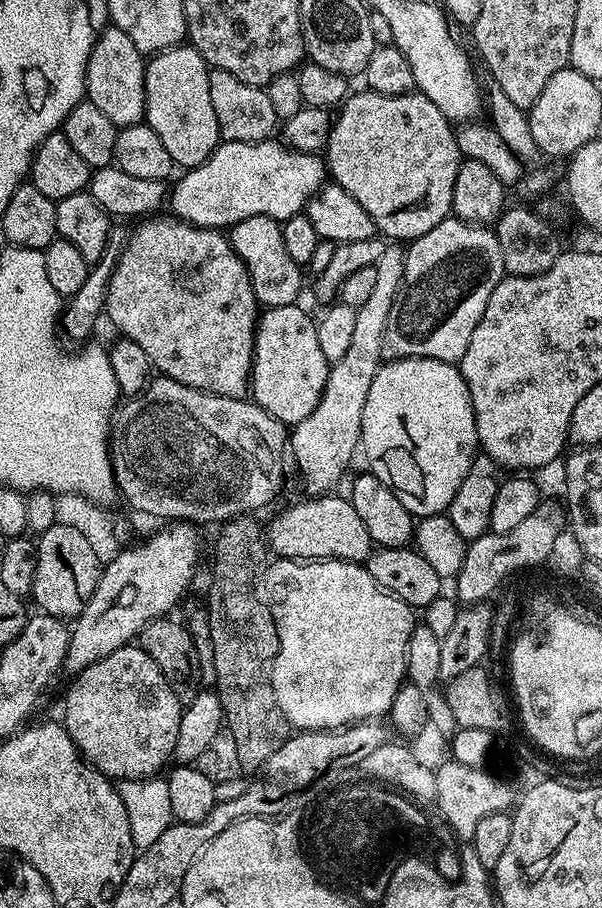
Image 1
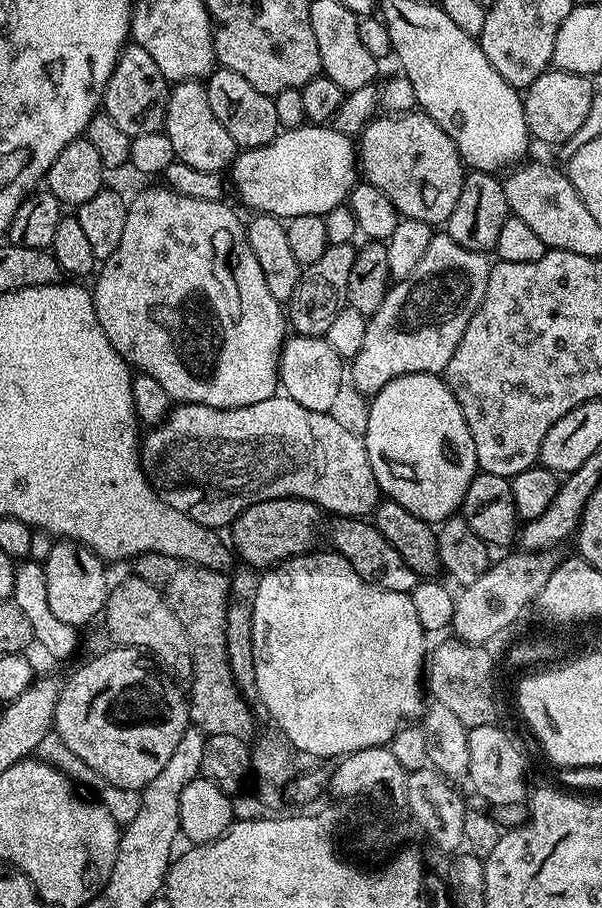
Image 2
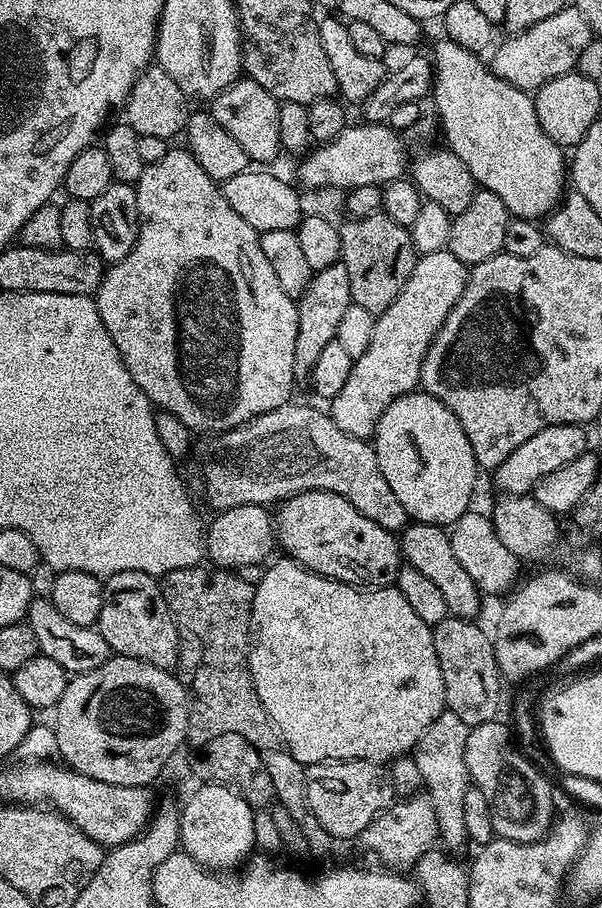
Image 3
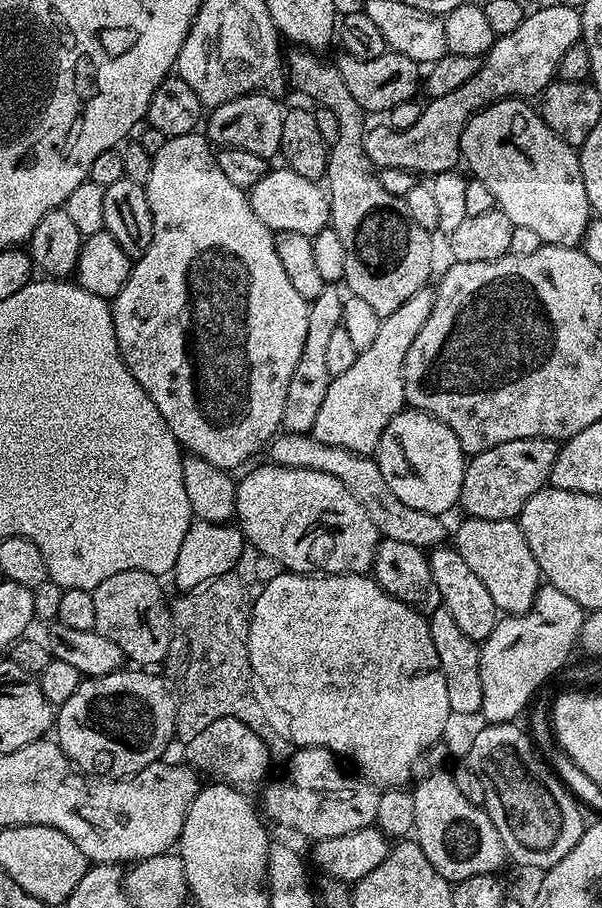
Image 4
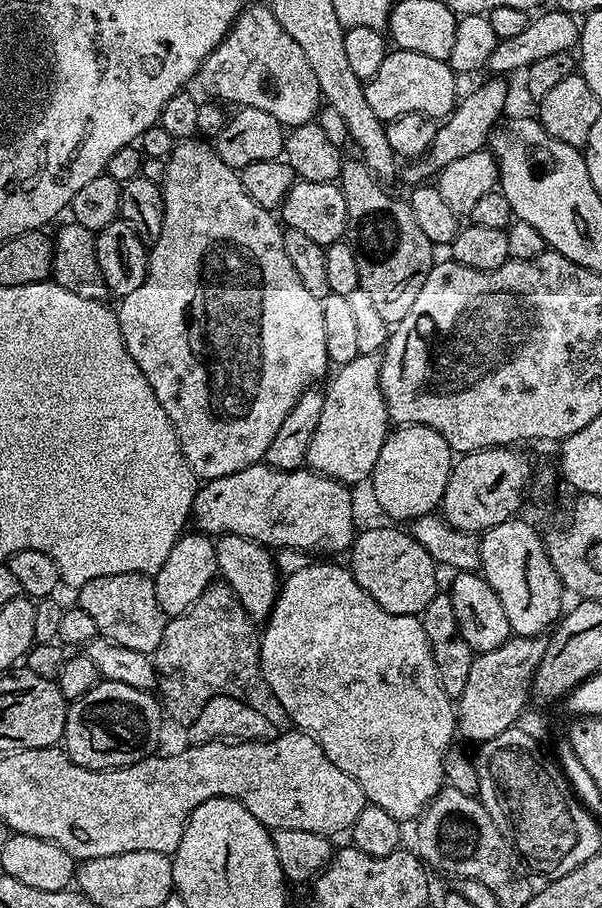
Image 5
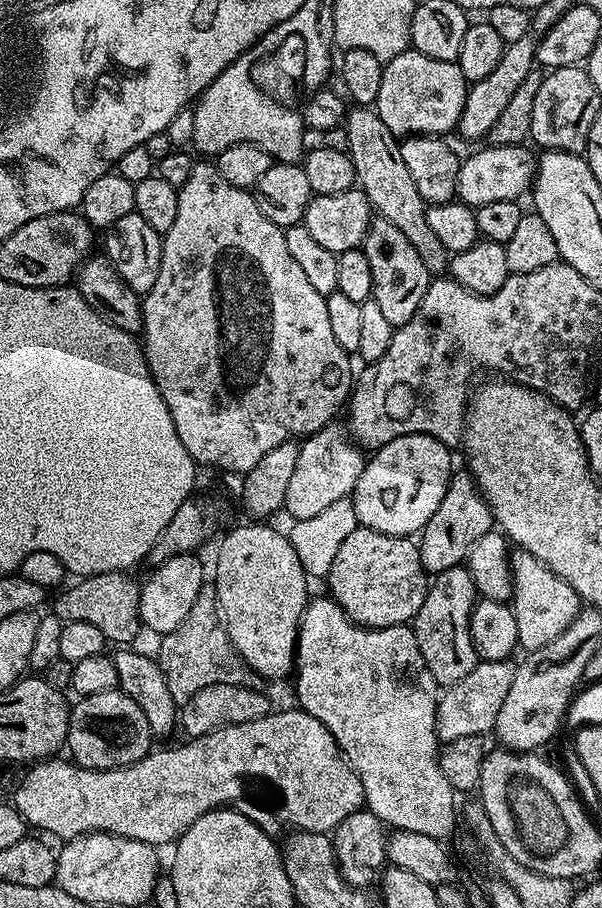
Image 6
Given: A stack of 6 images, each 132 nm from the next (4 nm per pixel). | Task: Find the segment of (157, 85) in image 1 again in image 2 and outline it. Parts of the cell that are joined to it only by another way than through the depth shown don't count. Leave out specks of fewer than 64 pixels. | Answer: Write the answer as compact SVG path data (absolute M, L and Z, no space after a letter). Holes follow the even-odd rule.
M181 80L171 85L162 130L170 138L170 146L174 146L176 160L194 166L194 170L199 172L223 173L236 158L238 149L234 138L230 138L226 126L214 118L207 87L199 80Z

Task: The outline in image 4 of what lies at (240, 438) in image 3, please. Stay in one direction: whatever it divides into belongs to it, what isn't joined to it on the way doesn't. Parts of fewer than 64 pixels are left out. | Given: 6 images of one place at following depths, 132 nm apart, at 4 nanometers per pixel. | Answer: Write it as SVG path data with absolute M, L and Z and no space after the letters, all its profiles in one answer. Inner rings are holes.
M281 431L272 437L267 445L267 459L274 464L281 464L284 468L309 468L322 470L326 474L334 474L362 502L366 514L370 514L370 522L379 530L381 537L394 542L410 542L410 546L418 546L425 550L441 547L444 540L444 520L441 517L414 510L397 498L394 490L386 486L386 478L382 478L382 470L376 465L371 455L351 452L333 444L323 444L312 437L311 434L303 436L293 432Z

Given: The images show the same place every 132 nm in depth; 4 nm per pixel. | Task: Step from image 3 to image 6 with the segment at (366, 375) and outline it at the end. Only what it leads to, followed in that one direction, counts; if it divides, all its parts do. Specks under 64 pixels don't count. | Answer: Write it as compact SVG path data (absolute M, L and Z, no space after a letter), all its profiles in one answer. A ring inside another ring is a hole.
M336 422L327 424L300 444L298 463L294 475L290 477L283 507L285 513L289 512L292 515L293 521L314 518L338 499L351 497L352 491L356 488L366 463L366 456L353 443L347 431L338 425Z

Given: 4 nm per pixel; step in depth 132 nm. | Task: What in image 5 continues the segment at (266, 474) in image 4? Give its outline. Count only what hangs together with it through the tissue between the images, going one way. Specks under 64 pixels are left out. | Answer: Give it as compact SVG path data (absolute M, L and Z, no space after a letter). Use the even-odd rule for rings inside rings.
M261 462L246 466L246 470L238 470L234 474L201 483L192 503L190 520L199 531L213 538L225 534L241 536L253 540L255 544L263 544L269 550L294 548L297 552L307 554L312 554L313 551L347 553L358 535L356 516L352 513L352 496L348 492L351 492L349 485L331 480L328 476L321 476L319 472L283 472Z

